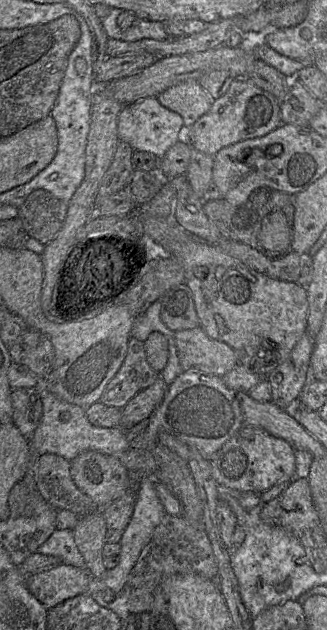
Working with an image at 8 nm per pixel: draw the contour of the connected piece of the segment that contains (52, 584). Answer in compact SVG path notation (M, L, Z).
M60 564L26 578L30 593L47 609L87 593L91 576L83 567Z

